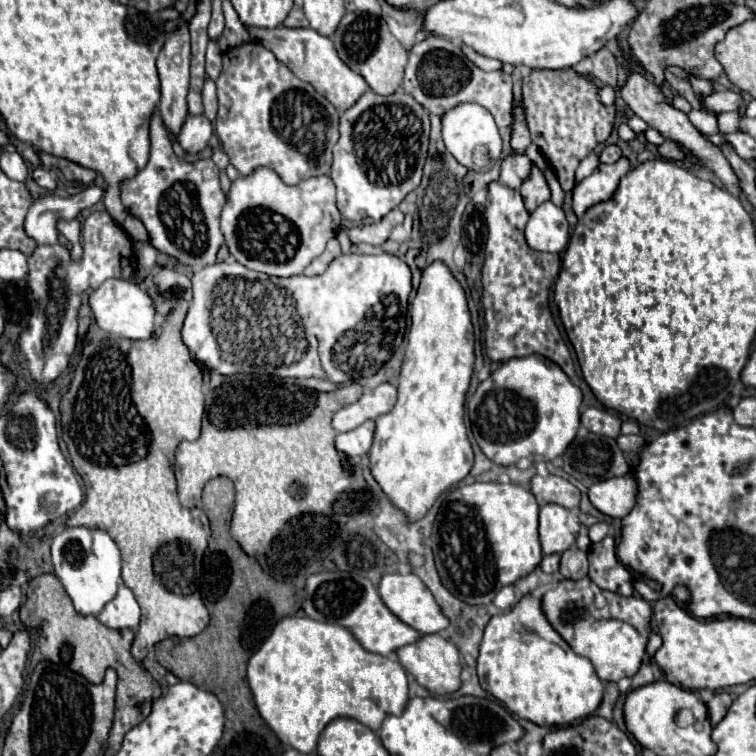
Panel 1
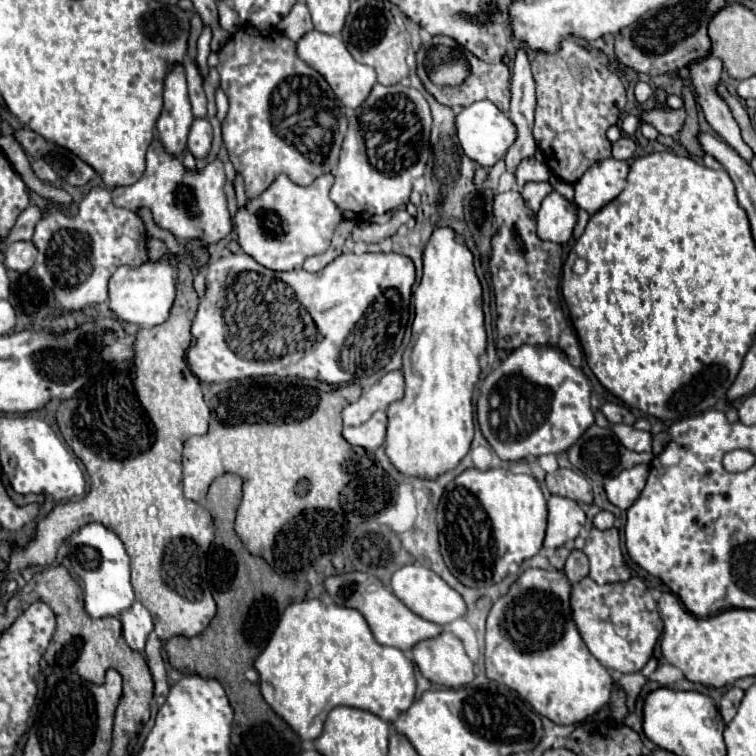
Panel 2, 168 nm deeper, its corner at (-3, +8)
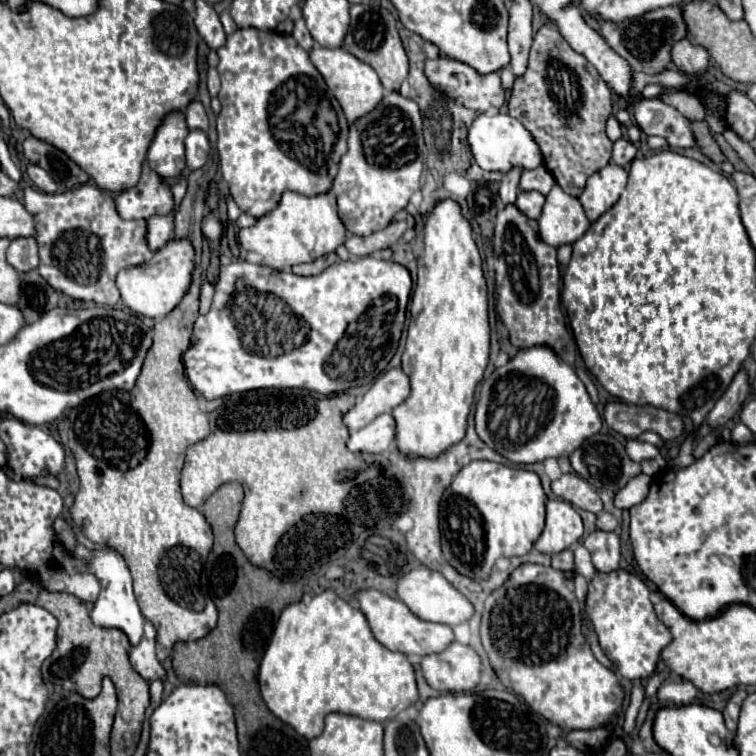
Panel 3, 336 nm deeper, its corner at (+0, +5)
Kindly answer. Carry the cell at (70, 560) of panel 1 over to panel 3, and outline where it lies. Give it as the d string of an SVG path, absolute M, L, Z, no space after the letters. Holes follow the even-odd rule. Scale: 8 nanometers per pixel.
M77 545L75 547L75 553L73 553L79 561L85 563L87 571L91 575L97 577L99 585L101 585L101 593L97 597L97 601L93 603L93 609L91 609L91 621L99 627L115 627L115 629L121 629L131 645L137 645L143 637L143 621L145 617L141 615L139 611L139 605L137 605L137 599L133 595L133 587L131 587L131 573L129 573L129 567L125 563L125 559L113 549L113 547L85 547L85 545Z

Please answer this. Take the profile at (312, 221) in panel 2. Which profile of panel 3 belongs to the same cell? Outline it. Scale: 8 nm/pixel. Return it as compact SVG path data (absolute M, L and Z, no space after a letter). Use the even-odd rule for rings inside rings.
M285 191L281 195L279 205L257 219L253 227L239 231L239 245L245 251L259 253L263 257L261 265L271 267L275 271L283 271L285 267L293 267L299 263L311 263L331 251L335 251L345 241L345 227L337 215L335 195L331 191L305 197L295 191Z

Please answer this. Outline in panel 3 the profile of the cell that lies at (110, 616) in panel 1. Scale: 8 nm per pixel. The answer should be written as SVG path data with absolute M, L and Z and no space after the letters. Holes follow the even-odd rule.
M145 621L145 639L141 639L141 643L131 649L129 659L131 659L133 669L145 681L165 679L165 671L155 657L155 627L153 627L153 623Z

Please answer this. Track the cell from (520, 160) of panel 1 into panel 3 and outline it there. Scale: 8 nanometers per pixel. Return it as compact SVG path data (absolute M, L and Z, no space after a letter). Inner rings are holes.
M543 165L537 167L537 169L527 169L527 171L523 171L521 183L519 183L519 187L521 187L523 191L539 191L539 193L543 193L543 195L547 195L553 185L555 185L555 179L553 179L553 175L549 173L549 169L545 169Z

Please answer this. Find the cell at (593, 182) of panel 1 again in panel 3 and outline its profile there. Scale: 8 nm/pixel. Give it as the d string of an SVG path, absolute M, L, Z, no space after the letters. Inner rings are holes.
M615 163L605 165L601 171L589 177L585 191L579 195L579 203L585 209L587 219L597 221L623 193L627 183L627 171Z

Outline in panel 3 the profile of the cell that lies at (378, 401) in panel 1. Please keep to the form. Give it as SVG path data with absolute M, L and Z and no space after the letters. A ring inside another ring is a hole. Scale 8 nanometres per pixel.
M389 369L373 387L357 401L357 405L343 415L343 423L349 431L357 431L369 425L375 417L391 413L409 397L409 379L401 369Z

